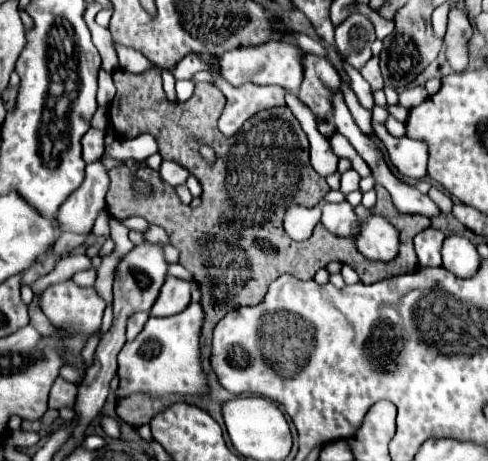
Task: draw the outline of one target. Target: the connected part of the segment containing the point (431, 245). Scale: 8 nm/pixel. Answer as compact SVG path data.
M428 228L414 238L414 248L418 254L418 264L420 266L442 266L440 258L440 248L444 242L444 234L436 228Z

